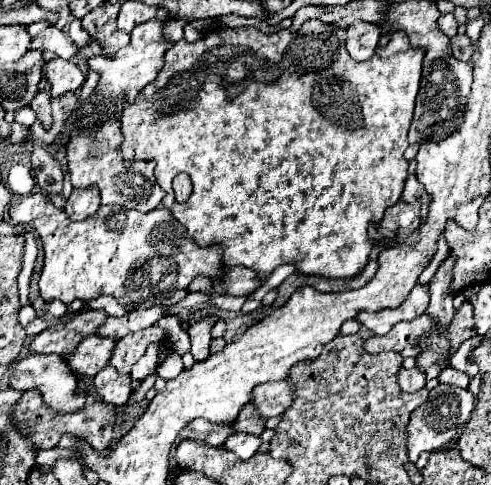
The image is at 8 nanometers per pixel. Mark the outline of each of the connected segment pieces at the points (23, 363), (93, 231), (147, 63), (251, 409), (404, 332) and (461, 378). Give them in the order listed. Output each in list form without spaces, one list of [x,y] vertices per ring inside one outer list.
[[[29,355],[25,359],[19,359],[11,371],[11,377],[9,377],[9,385],[13,389],[21,389],[21,391],[27,391],[27,389],[37,389],[41,391],[43,395],[43,401],[51,407],[51,409],[57,409],[57,411],[63,411],[63,413],[71,413],[71,411],[77,411],[83,407],[85,403],[85,395],[79,395],[77,393],[77,385],[79,385],[79,377],[75,377],[71,373],[71,369],[65,365],[65,361],[57,355]]]
[[[31,193],[17,205],[11,205],[9,217],[11,223],[25,221],[27,225],[35,227],[35,231],[43,241],[45,267],[39,279],[39,289],[41,289],[41,297],[47,303],[59,299],[65,305],[69,305],[75,299],[91,301],[97,299],[99,295],[113,295],[127,309],[145,309],[161,303],[177,289],[187,289],[197,275],[209,277],[213,281],[221,281],[225,271],[225,265],[221,261],[223,257],[221,247],[211,245],[201,249],[185,233],[185,227],[165,207],[157,207],[149,213],[139,213],[123,205],[107,205],[107,207],[99,207],[99,211],[93,213],[91,217],[75,223],[69,221],[63,211],[53,207],[53,203],[47,199],[45,193]]]
[[[169,13],[163,21],[159,19],[149,19],[141,25],[137,25],[133,31],[131,31],[131,43],[123,49],[117,51],[115,57],[91,57],[89,59],[89,67],[99,71],[101,79],[99,79],[99,85],[97,89],[93,91],[95,97],[107,101],[107,103],[113,103],[113,101],[119,101],[119,99],[129,99],[129,101],[135,101],[135,97],[139,95],[139,91],[153,83],[157,79],[157,73],[161,71],[163,67],[163,55],[167,51],[167,39],[163,35],[163,29],[167,25],[167,21],[175,19],[175,13]]]
[[[245,405],[245,409],[239,413],[233,429],[243,431],[243,433],[253,433],[253,435],[261,435],[265,429],[265,417],[261,417],[255,409],[255,405]]]
[[[421,315],[415,321],[403,321],[401,325],[395,325],[387,335],[383,337],[369,337],[365,339],[365,351],[377,355],[381,351],[401,351],[405,347],[413,347],[417,343],[417,339],[429,331],[437,331],[433,329],[433,321],[429,321],[429,315]]]
[[[445,367],[441,373],[439,373],[439,383],[447,383],[447,385],[453,385],[453,387],[467,387],[469,385],[469,377],[453,367]]]

